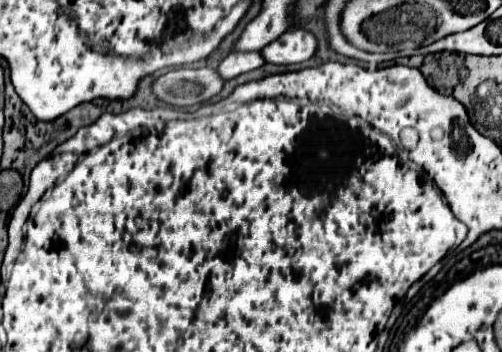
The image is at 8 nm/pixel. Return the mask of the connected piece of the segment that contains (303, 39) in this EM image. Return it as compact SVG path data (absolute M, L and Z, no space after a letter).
M289 30L261 50L267 64L299 64L309 60L317 50L317 40L305 30Z

